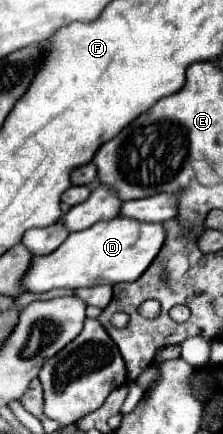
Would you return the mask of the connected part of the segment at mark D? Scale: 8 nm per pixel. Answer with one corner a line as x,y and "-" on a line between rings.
118,215
110,221
100,221
86,231
70,233
54,253
34,257
34,263
28,269
24,277
26,281
22,281
22,285
30,293
46,293
57,288
76,289
133,282
148,269
148,265
162,249
164,241
166,229
162,223
144,223

